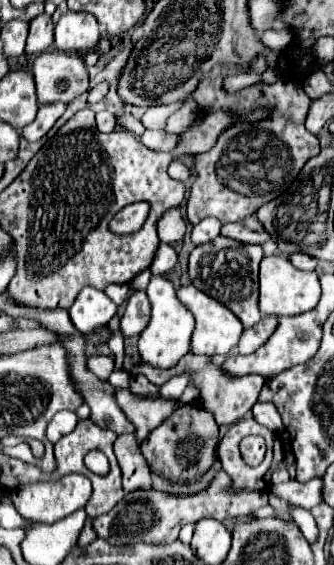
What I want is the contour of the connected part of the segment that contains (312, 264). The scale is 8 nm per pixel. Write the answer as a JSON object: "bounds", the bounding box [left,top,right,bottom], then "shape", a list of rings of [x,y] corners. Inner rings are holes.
{"bounds":[290,252,317,271],"shape":[[[297,252],[290,256],[290,260],[292,260],[292,264],[298,269],[313,271],[317,266],[317,259],[308,254],[304,254],[301,252]]]}

